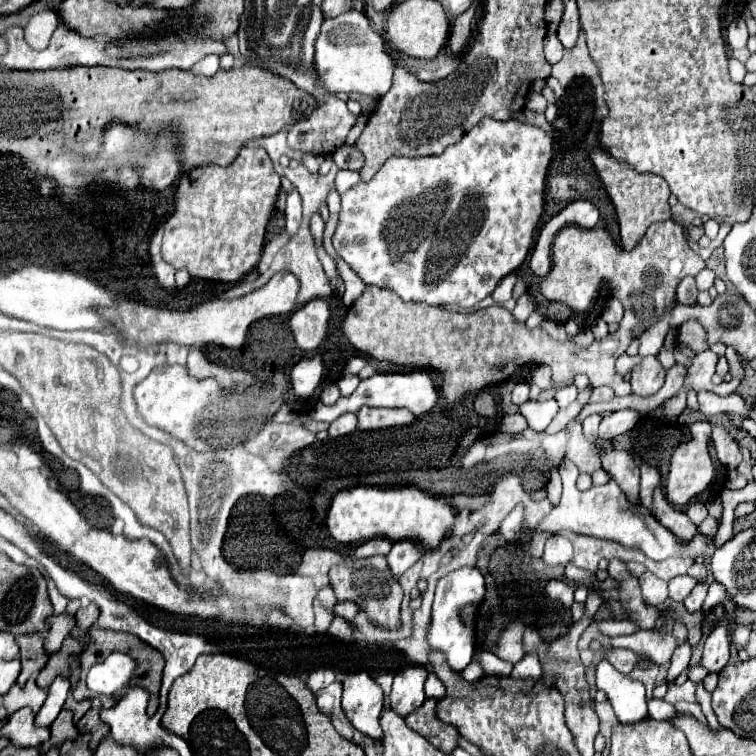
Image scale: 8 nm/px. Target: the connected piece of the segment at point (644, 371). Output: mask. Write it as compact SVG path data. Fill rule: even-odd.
M646 356L634 370L632 370L632 392L638 396L654 396L664 386L666 370L658 362L656 356Z

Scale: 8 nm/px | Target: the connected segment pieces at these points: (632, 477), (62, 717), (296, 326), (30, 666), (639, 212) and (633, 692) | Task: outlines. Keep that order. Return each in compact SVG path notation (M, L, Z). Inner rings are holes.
M612 450L602 458L602 466L610 476L618 482L630 502L638 502L638 486L640 486L640 470L636 460L624 450Z
M62 710L58 714L56 722L50 726L50 732L52 732L52 738L50 738L50 742L46 744L44 750L56 748L56 746L60 746L66 740L74 740L78 736L78 730L76 730L76 726L72 722L72 714L68 710Z
M323 299L311 300L302 308L298 308L288 320L288 326L294 334L298 348L302 348L306 352L316 350L328 334L330 317L330 304Z
M28 634L28 636L16 636L16 642L20 646L20 658L22 658L22 672L18 676L18 684L24 686L26 680L32 674L38 674L44 664L48 662L48 654L44 654L42 636L40 634Z
M590 150L588 160L592 162L596 176L600 178L604 190L608 192L608 196L616 208L618 224L620 224L620 240L622 240L624 250L630 252L632 248L636 248L640 244L640 240L644 238L650 224L672 218L670 206L668 206L670 188L664 182L664 178L660 178L658 174L638 174L630 166L624 166L624 164L616 162L614 158L610 158L608 154L604 154L602 150Z
M598 662L594 682L598 690L606 692L622 724L634 724L648 716L644 686L626 674L620 674L610 662Z

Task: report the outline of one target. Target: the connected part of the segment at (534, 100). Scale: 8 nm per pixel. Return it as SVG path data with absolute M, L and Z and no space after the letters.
M532 92L528 94L525 108L543 113L547 107L547 101L541 93Z

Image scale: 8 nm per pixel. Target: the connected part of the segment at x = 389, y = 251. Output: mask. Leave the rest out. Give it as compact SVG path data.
M492 118L480 120L470 132L464 134L464 138L458 144L448 146L440 156L424 156L424 158L388 158L386 164L380 168L380 172L368 180L356 184L352 190L348 190L342 196L342 210L340 210L340 222L334 232L332 244L336 252L342 256L342 260L366 282L374 284L380 288L390 288L394 290L402 300L412 300L412 302L426 302L432 306L456 306L456 308L472 308L478 302L482 302L486 296L494 292L498 282L514 272L528 256L536 226L544 214L544 192L546 192L546 176L552 160L552 138L526 122L520 120L508 120L508 122L498 122Z

